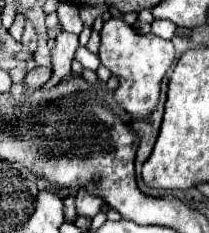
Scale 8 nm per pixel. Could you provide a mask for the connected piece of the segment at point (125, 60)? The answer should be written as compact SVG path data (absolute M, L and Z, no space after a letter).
M110 18L100 30L100 60L118 78L118 88L114 90L116 104L128 112L134 120L148 118L160 98L160 82L166 70L174 62L174 46L170 40L160 40L152 34L138 34L122 18Z

